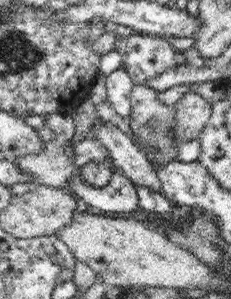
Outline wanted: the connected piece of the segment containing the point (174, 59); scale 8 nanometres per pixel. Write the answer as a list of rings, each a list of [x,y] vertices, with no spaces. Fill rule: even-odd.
[[[149,34],[119,37],[115,50],[121,53],[123,66],[135,85],[154,85],[157,76],[186,61],[183,52],[176,52],[167,38]]]

